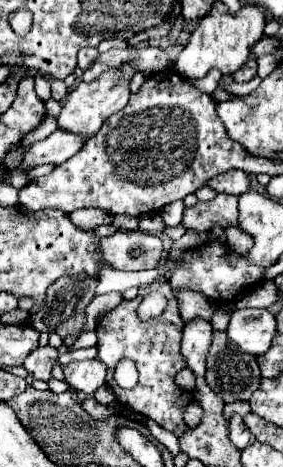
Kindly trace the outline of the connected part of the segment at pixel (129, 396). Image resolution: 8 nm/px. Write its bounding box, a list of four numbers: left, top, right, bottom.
[97,281,191,437]

